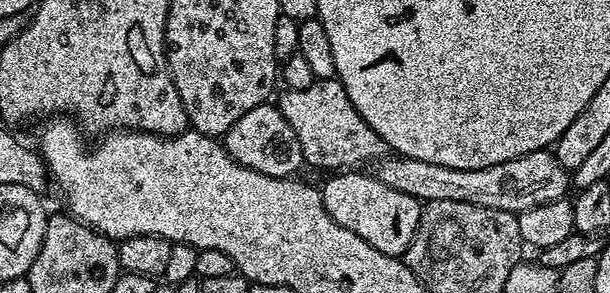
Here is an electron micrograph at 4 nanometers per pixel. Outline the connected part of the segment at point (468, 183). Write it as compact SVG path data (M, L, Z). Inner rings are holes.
M550 149L532 151L528 155L520 155L516 159L508 159L508 163L496 163L492 167L479 169L461 169L460 167L440 167L440 163L424 163L424 159L408 159L397 155L387 156L376 165L376 175L380 183L392 187L392 191L404 191L404 195L412 195L420 203L448 199L452 203L476 203L476 207L492 207L512 214L523 213L532 207L540 207L544 203L561 201L567 196L566 188L571 188L571 174L559 163Z

